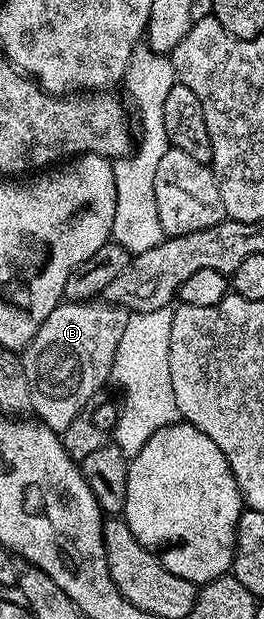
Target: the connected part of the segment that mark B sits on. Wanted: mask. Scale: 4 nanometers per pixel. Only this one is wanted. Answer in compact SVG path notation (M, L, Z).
M62 301L56 309L43 321L39 333L29 342L23 351L23 362L27 381L29 382L29 396L33 402L32 410L37 411L36 418L46 427L58 433L67 429L86 410L85 407L97 395L97 390L106 382L110 382L115 361L115 349L119 349L119 337L123 337L123 329L127 329L130 312L123 307L104 301L86 301L71 303Z

